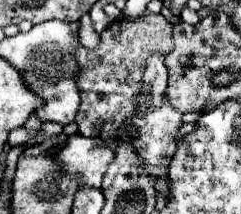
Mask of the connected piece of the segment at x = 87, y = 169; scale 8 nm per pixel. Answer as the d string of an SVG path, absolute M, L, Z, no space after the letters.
M73 135L57 155L63 169L71 175L79 175L81 185L99 187L107 163L113 159L113 149L99 139Z

